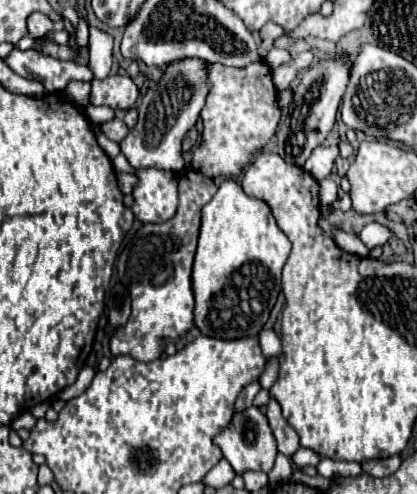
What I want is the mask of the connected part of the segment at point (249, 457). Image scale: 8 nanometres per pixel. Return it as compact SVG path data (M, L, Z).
M249 406L241 412L235 412L231 418L231 424L219 432L213 442L221 448L223 458L227 458L227 462L233 466L233 470L237 474L245 472L245 470L263 470L269 472L273 468L277 450L275 450L275 438L269 430L267 424L267 416L257 408L257 406Z

